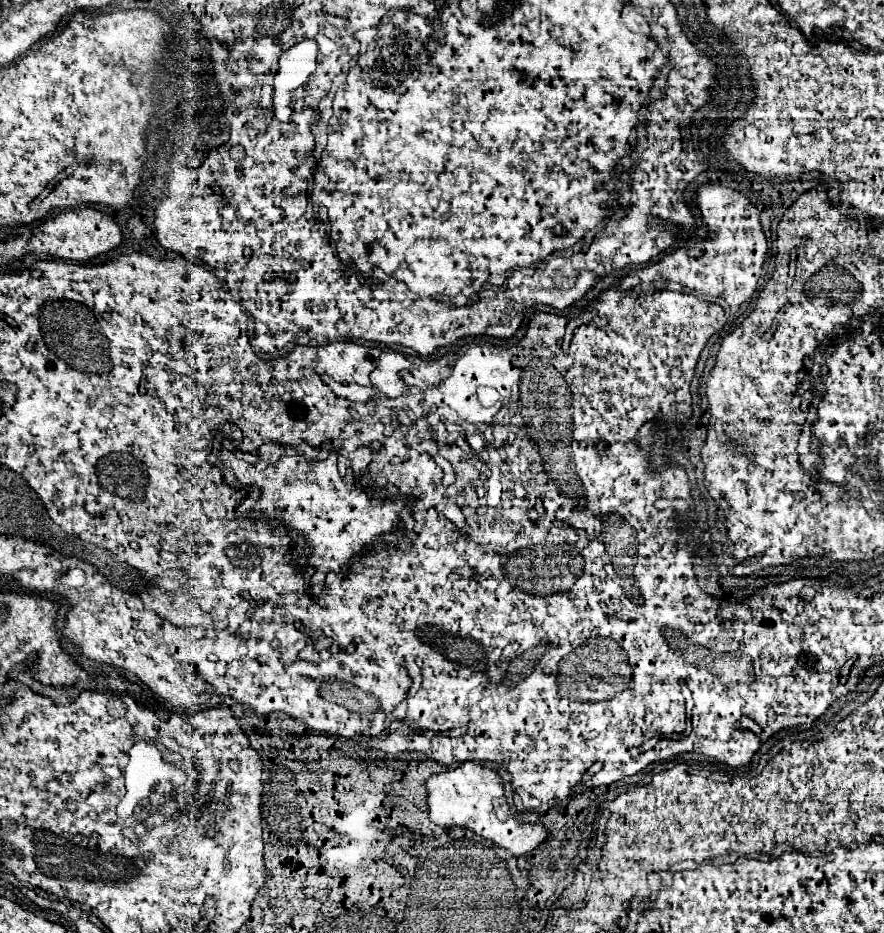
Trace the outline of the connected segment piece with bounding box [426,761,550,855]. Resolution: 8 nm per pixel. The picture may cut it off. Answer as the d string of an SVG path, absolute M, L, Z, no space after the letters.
M468 761L456 769L432 775L426 781L428 789L428 813L430 819L440 827L468 827L488 841L508 849L512 855L528 855L542 841L550 837L548 829L540 823L526 823L512 813L504 799L504 783L496 769Z

